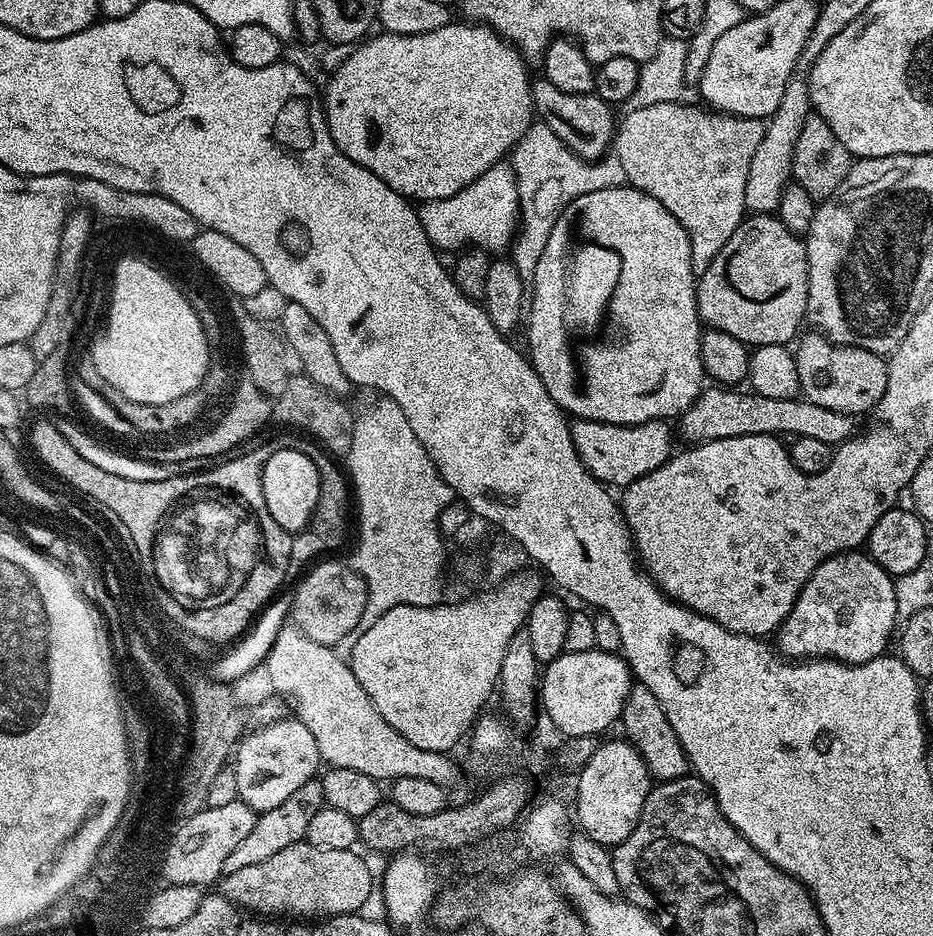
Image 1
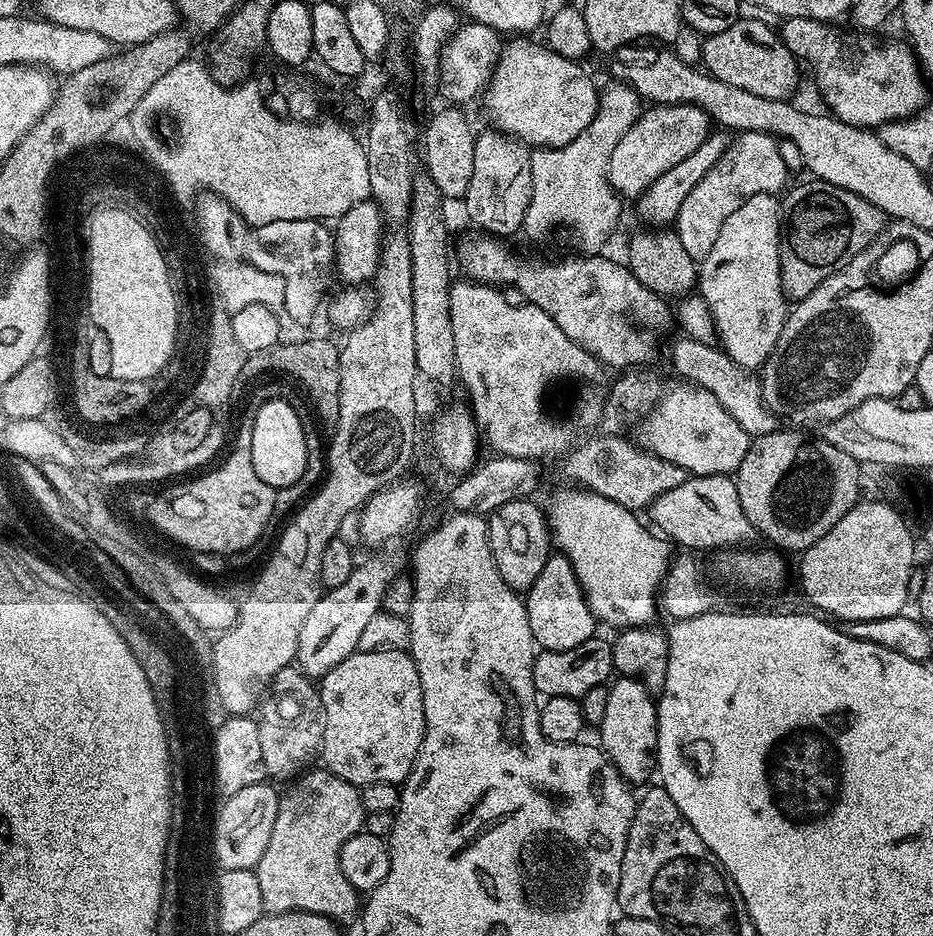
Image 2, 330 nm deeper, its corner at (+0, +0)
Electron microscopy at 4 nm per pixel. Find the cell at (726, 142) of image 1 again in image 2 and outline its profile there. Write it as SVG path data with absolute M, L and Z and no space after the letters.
M764 132L739 133L702 182L690 190L674 221L676 237L682 246L686 246L686 254L698 262L704 260L706 254L710 254L710 246L714 246L714 238L718 238L718 230L722 230L722 222L726 222L726 218L746 202L746 198L763 192L780 194L789 187L790 173L786 162L782 162L782 154L778 154L776 142L777 137Z

